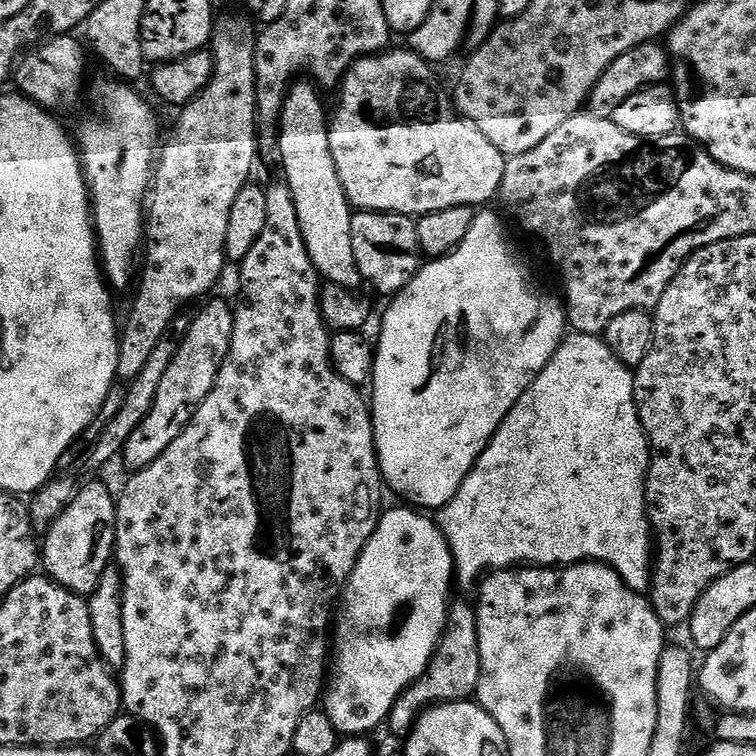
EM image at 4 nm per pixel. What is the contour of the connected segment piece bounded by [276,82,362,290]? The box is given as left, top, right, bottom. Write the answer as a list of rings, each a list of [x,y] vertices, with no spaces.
[[[293,83],[285,93],[278,121],[280,137],[276,144],[280,147],[280,164],[284,167],[282,180],[294,198],[302,242],[306,242],[306,254],[310,254],[310,262],[314,262],[316,275],[321,281],[356,290],[362,281],[358,262],[354,262],[354,209],[342,190],[338,166],[334,166],[334,154],[330,154],[330,112],[324,109],[315,83],[300,83]]]

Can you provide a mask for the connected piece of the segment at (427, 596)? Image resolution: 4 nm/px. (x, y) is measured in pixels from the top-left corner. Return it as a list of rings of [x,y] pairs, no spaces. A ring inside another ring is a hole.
[[[403,506],[404,508],[392,508],[383,513],[379,522],[376,524],[374,534],[366,542],[366,546],[362,550],[362,554],[357,558],[354,570],[350,574],[344,591],[340,594],[338,601],[338,611],[334,616],[334,639],[330,644],[330,675],[326,680],[326,691],[322,696],[322,708],[329,720],[336,727],[337,733],[343,734],[348,738],[360,738],[364,732],[372,732],[376,727],[383,725],[388,717],[392,714],[392,708],[396,705],[396,699],[404,693],[414,681],[428,670],[428,663],[432,661],[432,655],[436,653],[436,648],[440,644],[440,636],[444,632],[444,627],[448,621],[448,609],[450,607],[450,599],[448,595],[452,592],[452,584],[454,588],[454,561],[452,559],[452,551],[446,542],[446,538],[440,532],[439,523],[435,519],[432,520],[431,515],[425,514],[423,511],[417,510],[412,506]]]

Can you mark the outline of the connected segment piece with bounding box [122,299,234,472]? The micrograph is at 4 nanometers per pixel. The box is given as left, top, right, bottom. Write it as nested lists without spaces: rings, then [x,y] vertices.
[[[209,299],[207,301],[209,304],[193,318],[192,325],[189,326],[188,333],[184,336],[184,341],[177,346],[176,353],[173,354],[172,361],[168,364],[168,369],[161,374],[160,381],[156,384],[156,397],[153,398],[152,405],[149,406],[148,413],[144,416],[144,421],[124,440],[122,458],[124,454],[124,464],[132,472],[140,472],[146,466],[150,466],[150,462],[154,462],[154,458],[158,458],[162,454],[162,450],[166,450],[166,446],[170,446],[170,442],[174,442],[174,438],[178,438],[178,434],[192,421],[196,407],[203,402],[206,394],[210,394],[210,390],[218,378],[218,370],[230,350],[234,330],[234,308],[224,300],[211,300]]]

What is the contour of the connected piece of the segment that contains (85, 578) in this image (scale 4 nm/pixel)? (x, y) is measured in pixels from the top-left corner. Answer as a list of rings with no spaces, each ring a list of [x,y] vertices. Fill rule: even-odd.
[[[85,483],[43,537],[43,567],[48,567],[47,575],[63,588],[88,598],[100,585],[102,574],[114,560],[116,501],[114,492],[106,485]]]

